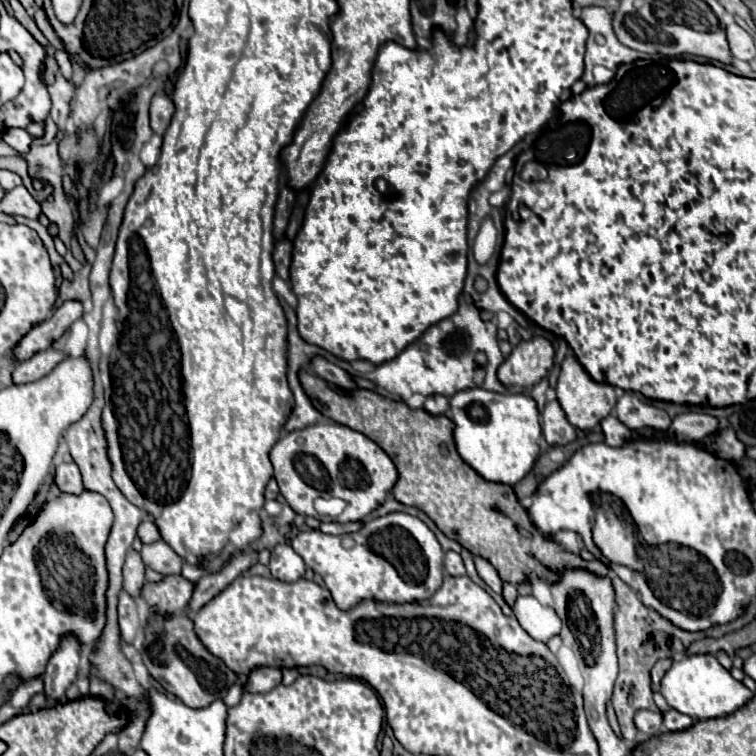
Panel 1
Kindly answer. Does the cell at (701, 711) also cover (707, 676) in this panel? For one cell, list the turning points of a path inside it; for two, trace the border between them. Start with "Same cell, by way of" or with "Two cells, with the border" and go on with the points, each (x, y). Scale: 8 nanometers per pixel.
Same cell, by way of (695, 703)

